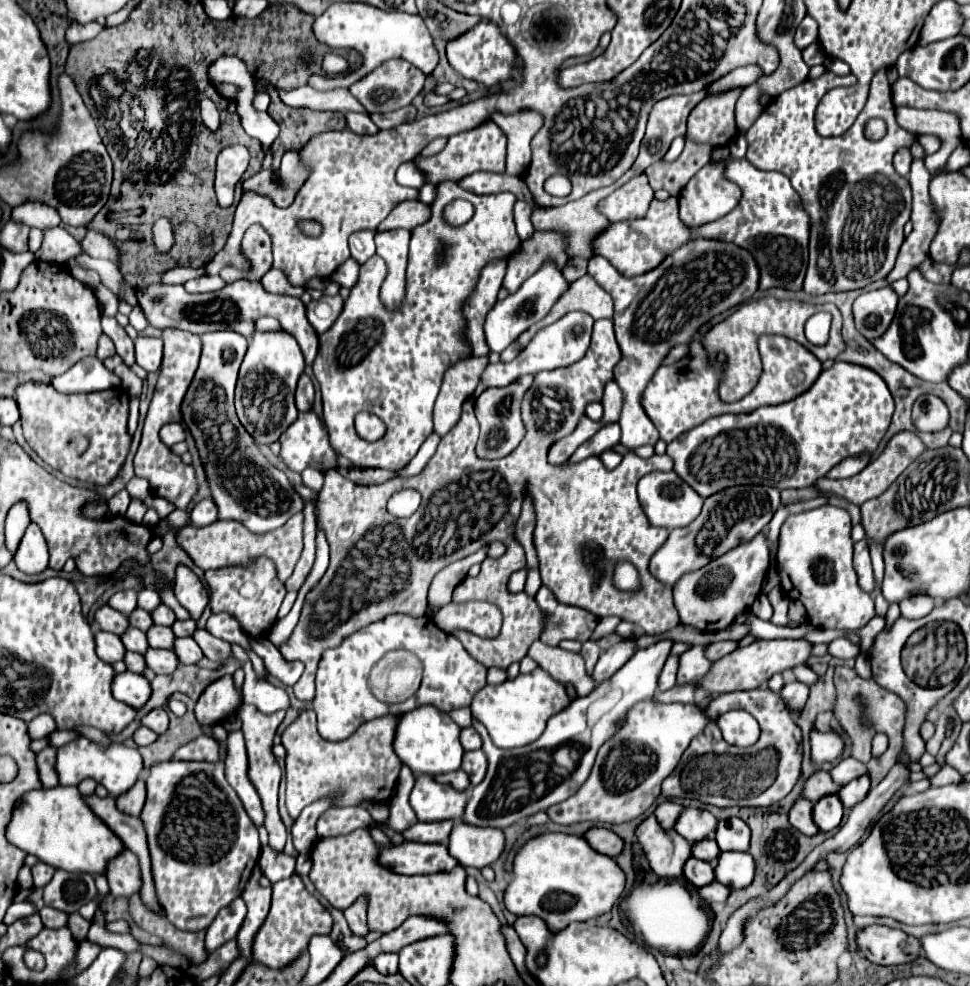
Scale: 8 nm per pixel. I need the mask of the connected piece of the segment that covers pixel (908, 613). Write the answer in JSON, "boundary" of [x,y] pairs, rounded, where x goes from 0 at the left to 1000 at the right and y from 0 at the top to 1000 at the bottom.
{"boundary":[[[946,601],[946,603],[940,603],[932,610],[928,610],[928,620],[932,626],[936,628],[946,628],[946,626],[953,626],[961,620],[963,616],[963,608],[957,605],[955,601]]]}

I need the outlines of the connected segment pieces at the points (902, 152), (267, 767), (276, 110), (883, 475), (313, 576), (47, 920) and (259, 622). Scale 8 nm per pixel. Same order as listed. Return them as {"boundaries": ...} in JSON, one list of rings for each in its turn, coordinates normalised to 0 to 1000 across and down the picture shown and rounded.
{"boundaries":[[[[926,151],[922,157],[922,169],[930,180],[934,180],[938,175],[938,165],[940,165],[938,151]]],[[[258,715],[258,717],[247,717],[245,725],[249,729],[249,743],[252,743],[254,762],[256,762],[256,790],[260,792],[264,804],[268,806],[270,818],[272,818],[272,839],[276,843],[276,857],[285,865],[291,865],[293,855],[295,855],[295,839],[293,839],[293,835],[287,827],[287,794],[289,794],[289,788],[291,788],[291,780],[289,780],[285,768],[278,764],[278,760],[280,760],[282,743],[285,743],[287,735],[293,731],[295,723],[285,721],[280,725],[272,725],[262,715]]],[[[266,84],[266,92],[276,92],[280,98],[280,104],[276,109],[276,117],[289,127],[289,137],[280,145],[280,173],[287,175],[289,161],[295,153],[307,151],[315,147],[315,143],[328,135],[334,133],[353,133],[357,131],[357,121],[353,115],[342,115],[342,113],[318,113],[318,111],[297,111],[285,98],[285,92],[280,90],[278,84]]],[[[930,437],[930,439],[922,441],[922,443],[918,445],[918,449],[913,451],[913,455],[911,455],[897,472],[893,472],[885,482],[880,482],[880,484],[876,484],[876,486],[862,486],[862,488],[847,484],[847,488],[841,490],[841,496],[845,496],[845,498],[849,498],[849,500],[860,500],[860,502],[864,502],[864,504],[870,504],[870,506],[874,506],[874,508],[880,510],[880,512],[889,512],[891,508],[909,502],[909,500],[926,486],[926,482],[928,482],[953,455],[955,455],[955,453],[951,451],[951,447],[948,447],[942,439]]],[[[328,534],[328,537],[326,537],[326,571],[324,571],[322,581],[320,581],[318,587],[315,587],[315,593],[307,599],[307,608],[309,608],[309,610],[313,610],[315,601],[332,587],[332,583],[336,581],[336,577],[338,577],[338,551],[336,551],[334,539]]],[[[45,920],[39,924],[39,928],[43,930],[43,936],[45,940],[52,940],[52,942],[62,942],[62,940],[68,940],[68,932],[70,928],[58,924],[58,922],[52,922],[52,920]]],[[[276,565],[260,567],[256,573],[237,573],[212,579],[210,587],[216,597],[216,616],[221,622],[237,622],[256,646],[270,648],[278,642],[280,634],[285,632],[285,624],[295,597],[293,591],[287,589],[285,575]]]]}

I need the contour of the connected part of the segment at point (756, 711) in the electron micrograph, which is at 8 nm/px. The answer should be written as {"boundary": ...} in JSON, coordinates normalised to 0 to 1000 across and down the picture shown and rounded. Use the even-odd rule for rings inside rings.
{"boundary":[[[792,697],[746,703],[736,707],[726,723],[732,729],[728,739],[713,749],[699,778],[682,794],[682,806],[687,810],[709,808],[738,818],[794,818],[816,802],[827,778],[827,741],[814,727],[812,717],[802,703],[794,701]],[[755,719],[767,719],[784,733],[786,745],[775,758],[763,760],[746,752],[738,735],[738,727]],[[786,762],[788,776],[784,772]]]}

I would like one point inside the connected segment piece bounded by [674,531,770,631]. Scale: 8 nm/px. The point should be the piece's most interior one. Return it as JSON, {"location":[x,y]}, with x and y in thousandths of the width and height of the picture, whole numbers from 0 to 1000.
{"location":[731,606]}

